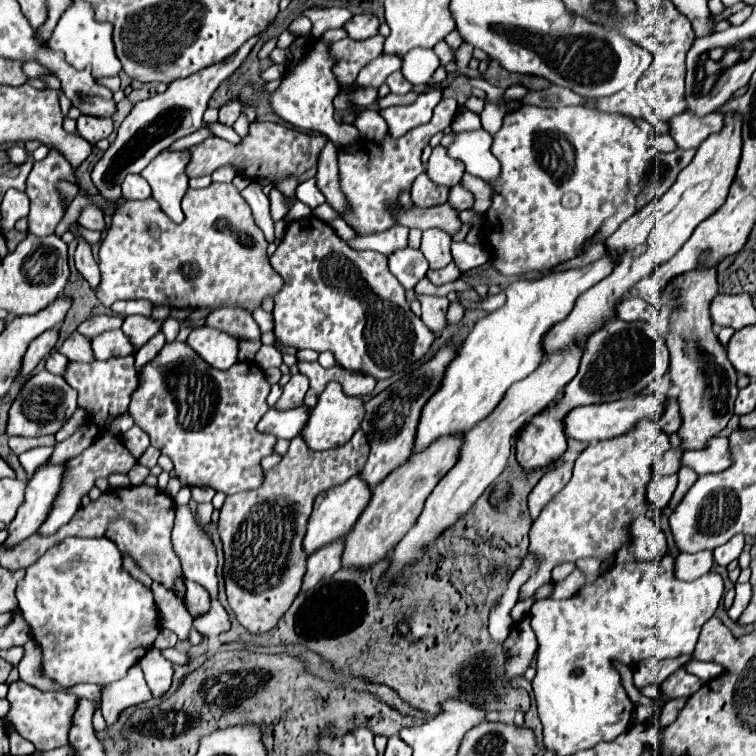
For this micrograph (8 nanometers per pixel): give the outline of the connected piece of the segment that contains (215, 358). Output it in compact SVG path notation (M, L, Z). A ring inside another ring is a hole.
M200 326L194 328L188 336L188 344L208 362L214 364L214 368L230 368L234 362L238 362L238 342L230 338L226 332Z

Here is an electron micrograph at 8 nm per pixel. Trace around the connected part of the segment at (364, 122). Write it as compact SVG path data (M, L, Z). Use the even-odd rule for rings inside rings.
M372 108L360 110L358 116L354 118L354 126L358 128L364 140L384 140L384 136L388 134L384 118L380 116L378 110L372 110Z

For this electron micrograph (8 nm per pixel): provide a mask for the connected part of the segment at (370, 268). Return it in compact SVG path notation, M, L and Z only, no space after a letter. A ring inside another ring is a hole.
M310 216L288 224L286 234L270 260L274 270L286 278L282 292L274 298L272 314L276 346L294 346L298 350L312 348L316 352L330 350L340 366L370 374L376 380L390 378L428 354L434 334L410 310L404 288L398 284L398 278L388 272L388 258L384 254L350 248L326 222Z

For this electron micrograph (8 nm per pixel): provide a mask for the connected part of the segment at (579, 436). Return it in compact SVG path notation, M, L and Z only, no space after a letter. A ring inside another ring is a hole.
M646 396L646 398L626 398L626 400L616 400L616 402L604 402L604 404L590 404L590 406L578 406L570 410L564 416L564 432L568 438L580 440L580 442L600 442L606 438L616 438L628 430L634 428L638 420L646 418L656 418L662 414L660 400L656 396Z

